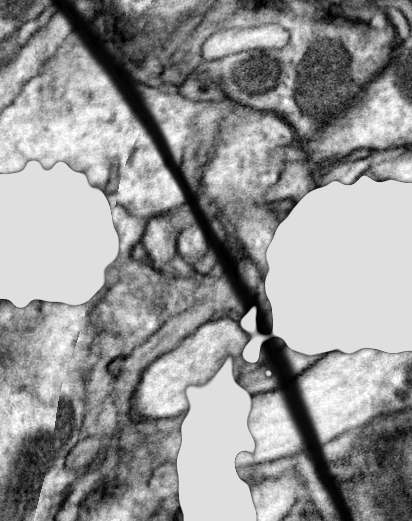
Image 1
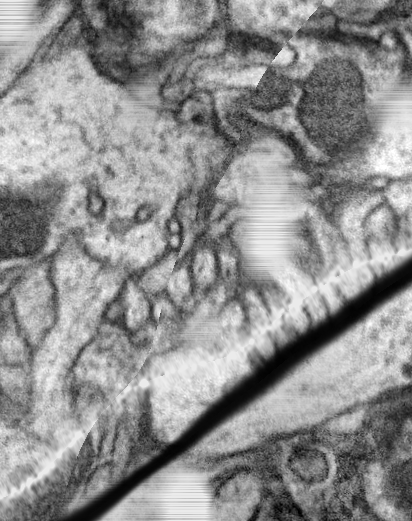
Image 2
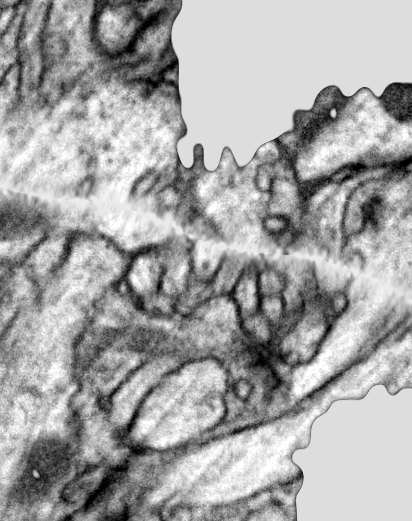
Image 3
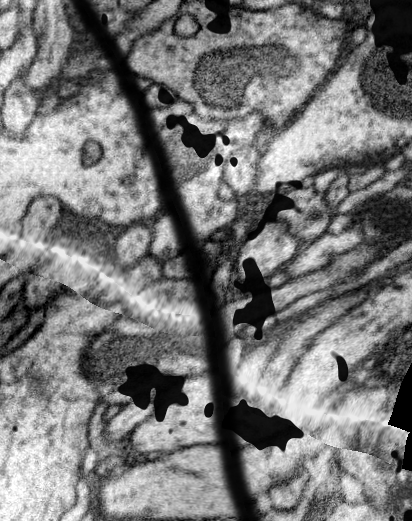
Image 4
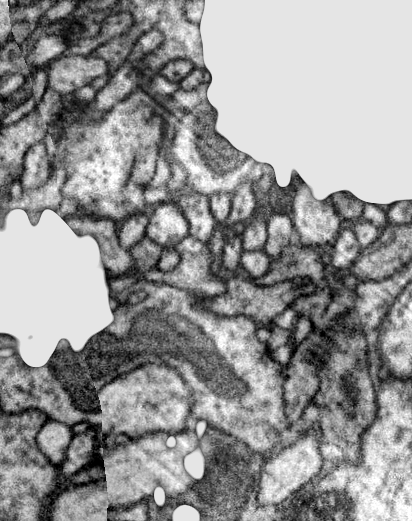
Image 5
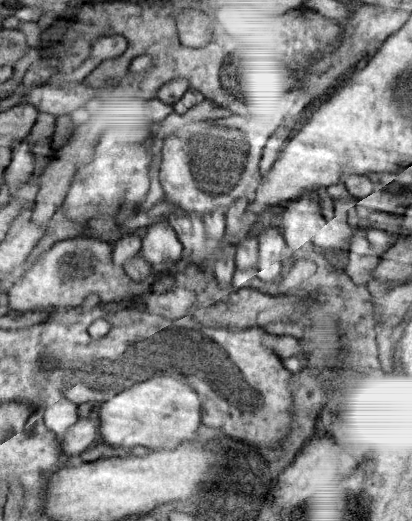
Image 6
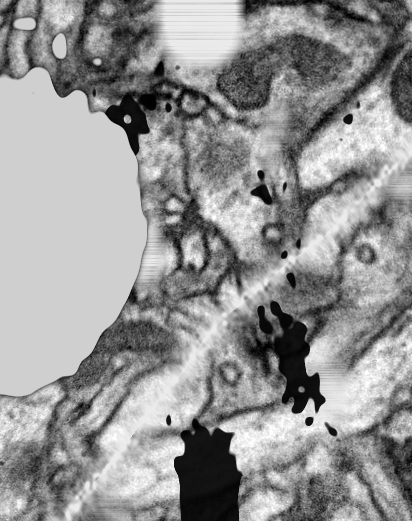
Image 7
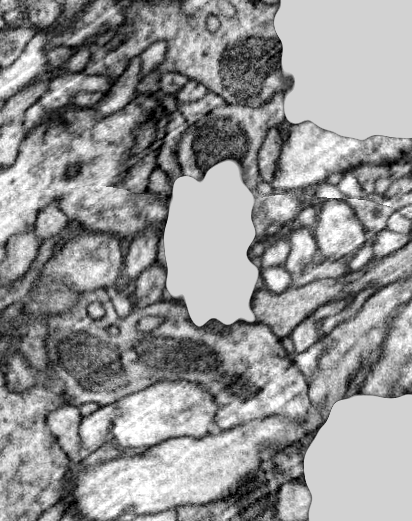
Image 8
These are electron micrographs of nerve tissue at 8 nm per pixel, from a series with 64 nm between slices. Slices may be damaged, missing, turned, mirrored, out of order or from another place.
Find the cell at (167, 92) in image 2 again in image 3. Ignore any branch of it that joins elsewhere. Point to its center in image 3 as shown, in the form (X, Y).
(171, 75)

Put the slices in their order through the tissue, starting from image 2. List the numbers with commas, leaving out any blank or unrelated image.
2, 1, 3, 7, 4, 8, 5, 6

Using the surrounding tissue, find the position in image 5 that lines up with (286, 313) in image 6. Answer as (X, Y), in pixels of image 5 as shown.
(273, 304)

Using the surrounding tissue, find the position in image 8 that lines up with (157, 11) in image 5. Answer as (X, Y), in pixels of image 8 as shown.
(156, 27)

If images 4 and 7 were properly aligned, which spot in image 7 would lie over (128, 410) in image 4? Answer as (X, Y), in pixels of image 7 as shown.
(88, 414)

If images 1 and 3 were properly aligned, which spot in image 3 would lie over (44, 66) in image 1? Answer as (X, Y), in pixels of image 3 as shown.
(23, 54)

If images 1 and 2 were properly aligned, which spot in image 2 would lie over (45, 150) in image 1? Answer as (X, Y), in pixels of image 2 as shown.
(23, 165)

